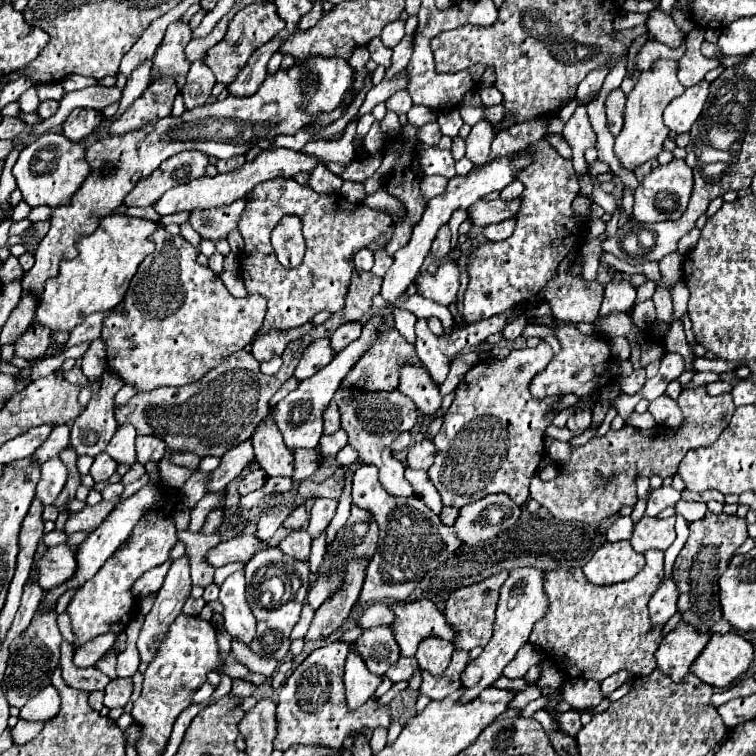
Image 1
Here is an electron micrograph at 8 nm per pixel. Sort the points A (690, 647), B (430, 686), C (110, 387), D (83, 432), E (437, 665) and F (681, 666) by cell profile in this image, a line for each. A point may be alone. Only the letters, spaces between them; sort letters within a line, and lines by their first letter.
A F
B
C D
E

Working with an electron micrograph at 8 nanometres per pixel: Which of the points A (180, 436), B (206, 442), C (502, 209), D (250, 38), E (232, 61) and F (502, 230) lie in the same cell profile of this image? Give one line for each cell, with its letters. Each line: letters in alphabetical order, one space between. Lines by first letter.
A B
C
D E
F

